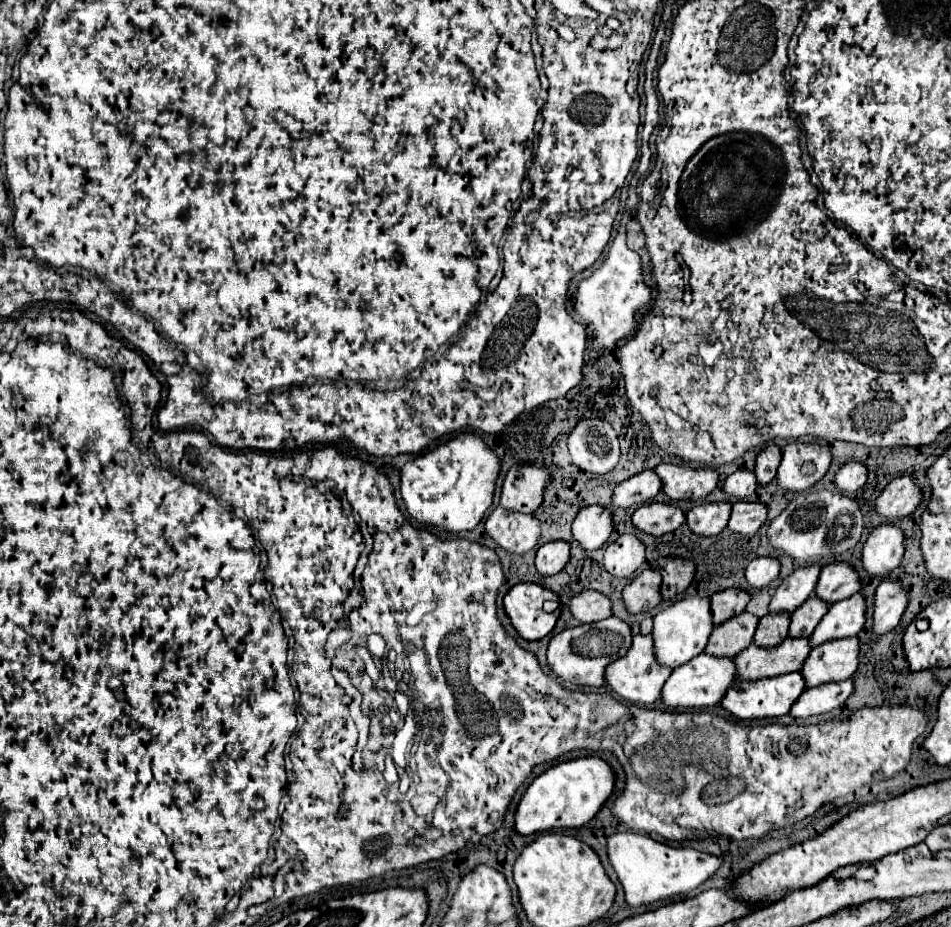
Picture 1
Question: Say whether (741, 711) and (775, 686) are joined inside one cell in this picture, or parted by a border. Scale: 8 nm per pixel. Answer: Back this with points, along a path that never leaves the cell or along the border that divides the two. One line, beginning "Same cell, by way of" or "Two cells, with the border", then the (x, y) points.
Same cell, by way of (759, 711)

